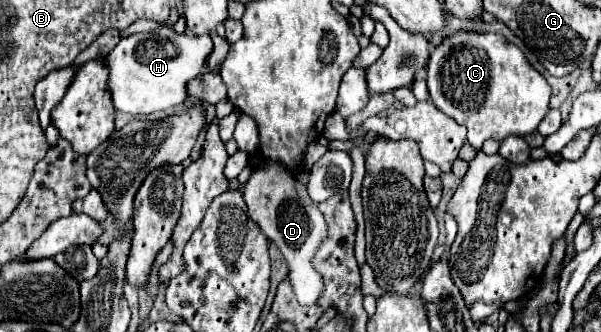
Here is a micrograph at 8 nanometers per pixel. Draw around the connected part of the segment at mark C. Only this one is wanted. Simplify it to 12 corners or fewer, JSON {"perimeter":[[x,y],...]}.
{"perimeter":[[502,35],[432,51],[434,105],[486,139],[534,133],[552,89]]}

